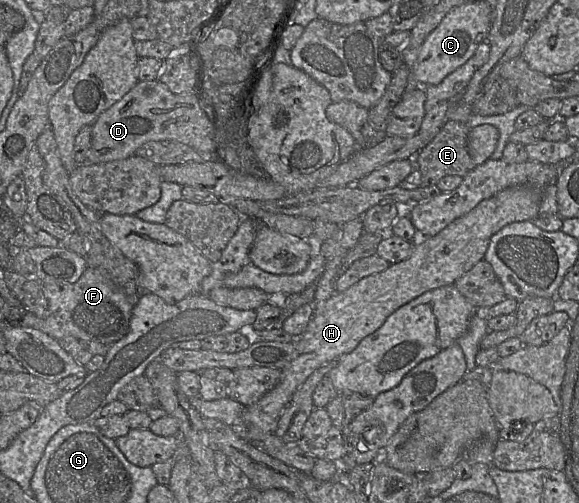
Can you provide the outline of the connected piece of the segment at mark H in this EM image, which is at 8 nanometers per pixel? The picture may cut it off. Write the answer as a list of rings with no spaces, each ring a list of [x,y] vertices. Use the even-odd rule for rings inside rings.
[[[515,186],[500,191],[483,200],[467,214],[457,218],[438,234],[420,237],[414,244],[411,255],[381,273],[365,277],[343,292],[334,292],[326,301],[314,308],[314,313],[304,333],[295,338],[293,359],[281,370],[280,382],[256,403],[246,407],[244,413],[243,437],[249,442],[259,442],[260,436],[274,434],[286,405],[300,385],[319,367],[336,361],[341,355],[353,351],[362,339],[379,329],[386,319],[398,308],[423,293],[442,286],[452,285],[484,258],[491,237],[504,226],[513,222],[532,221],[539,216],[542,193],[531,186]]]

